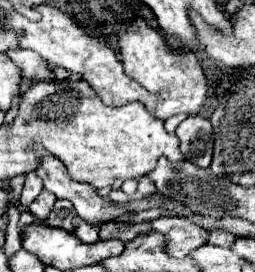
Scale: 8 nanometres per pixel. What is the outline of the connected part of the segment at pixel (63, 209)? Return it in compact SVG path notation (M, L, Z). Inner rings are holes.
M58 200L58 202L54 204L54 208L52 208L46 224L52 226L52 228L64 228L66 232L72 232L72 230L74 230L72 220L74 220L76 216L78 216L78 214L76 214L74 206L72 206L68 200Z

